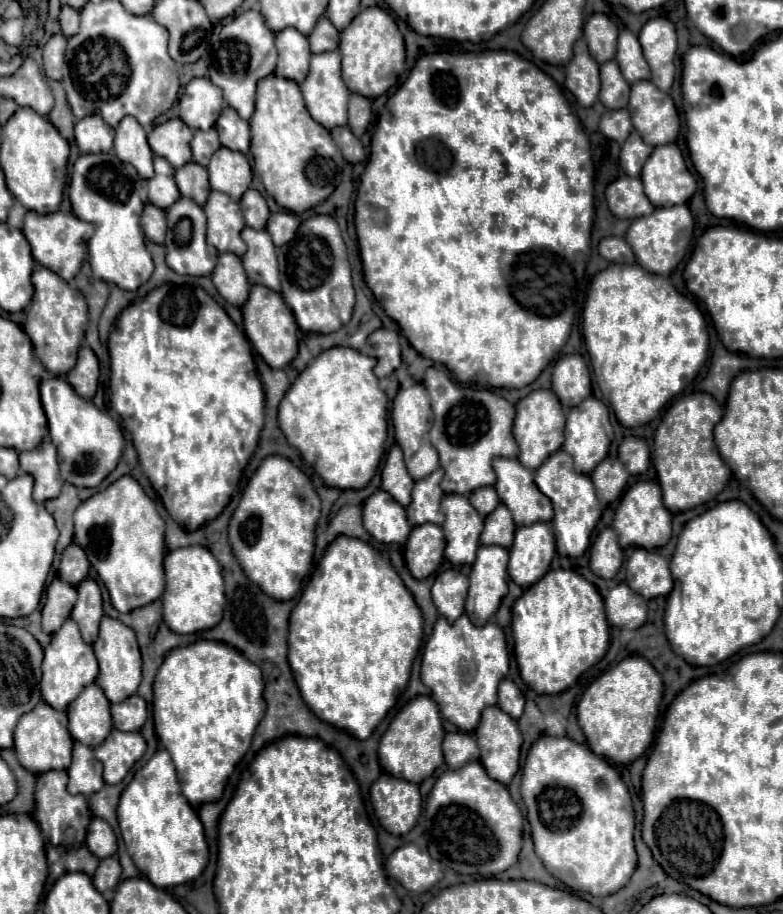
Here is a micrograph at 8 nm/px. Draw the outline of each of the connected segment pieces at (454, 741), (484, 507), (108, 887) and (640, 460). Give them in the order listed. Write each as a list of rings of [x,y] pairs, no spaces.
[[[465,732],[445,734],[443,754],[445,754],[445,764],[451,770],[457,770],[459,766],[463,766],[463,762],[479,760],[477,742],[471,734],[465,734]]]
[[[483,486],[479,490],[473,490],[467,498],[469,498],[471,506],[475,506],[475,510],[481,516],[491,514],[495,510],[495,506],[499,504],[499,496],[495,494],[495,488],[493,486]]]
[[[115,856],[103,858],[103,860],[99,860],[99,866],[93,874],[93,884],[101,894],[105,894],[105,892],[111,892],[117,886],[119,876],[121,876],[119,860]]]
[[[627,436],[619,444],[619,460],[627,466],[631,474],[643,474],[649,466],[649,448],[645,440]]]

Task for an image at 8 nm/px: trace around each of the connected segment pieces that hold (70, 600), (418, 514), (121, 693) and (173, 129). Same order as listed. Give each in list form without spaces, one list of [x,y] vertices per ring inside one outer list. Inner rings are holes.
[[[55,578],[45,592],[45,604],[41,610],[43,630],[47,634],[57,632],[59,626],[69,618],[75,602],[77,602],[75,586],[67,586],[67,582]]]
[[[439,466],[433,474],[427,478],[421,478],[415,482],[413,492],[411,492],[411,504],[407,506],[407,520],[411,526],[419,526],[425,522],[443,524],[443,514],[439,508],[443,490],[441,490],[441,478],[443,478],[443,468]]]
[[[103,616],[99,624],[99,638],[93,642],[93,650],[99,662],[99,676],[95,684],[101,686],[109,702],[123,702],[125,698],[135,694],[141,682],[141,652],[137,646],[135,632],[129,626],[125,626],[121,620]]]
[[[171,118],[163,124],[157,124],[149,134],[149,146],[157,156],[163,156],[171,162],[171,166],[179,168],[191,160],[189,142],[193,138],[193,130],[179,118]]]

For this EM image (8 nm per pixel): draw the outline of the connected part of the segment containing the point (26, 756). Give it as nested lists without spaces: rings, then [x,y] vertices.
[[[39,702],[35,710],[23,714],[15,726],[15,754],[23,768],[31,770],[33,774],[43,774],[47,770],[67,770],[71,764],[71,746],[73,738],[67,730],[67,714],[59,712],[47,702]]]

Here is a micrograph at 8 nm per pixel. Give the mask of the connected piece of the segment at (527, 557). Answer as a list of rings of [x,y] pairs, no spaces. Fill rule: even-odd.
[[[549,522],[519,526],[509,548],[509,576],[521,588],[529,588],[549,570],[553,554],[555,536]]]

